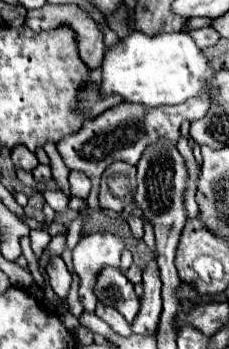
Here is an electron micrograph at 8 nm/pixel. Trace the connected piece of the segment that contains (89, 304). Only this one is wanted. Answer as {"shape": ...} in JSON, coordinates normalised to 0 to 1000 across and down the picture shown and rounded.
{"shape":[[[397,668],[345,691],[319,713],[319,765],[354,794],[345,862],[371,891],[406,897],[424,851],[406,845],[406,811],[459,759],[520,765],[528,719],[546,713],[546,679],[502,668]]]}

